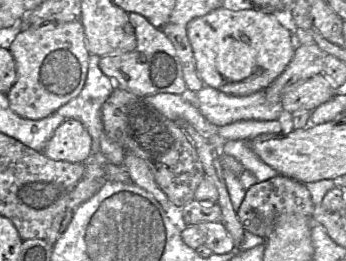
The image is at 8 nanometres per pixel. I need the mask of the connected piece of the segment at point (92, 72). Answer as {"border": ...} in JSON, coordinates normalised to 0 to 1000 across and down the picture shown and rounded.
{"border":[[[257,207],[251,295],[234,352],[162,425],[188,456],[225,460],[240,475],[266,529],[263,590],[289,586],[298,502],[292,414],[338,333],[289,268],[286,226],[286,215]]]}

